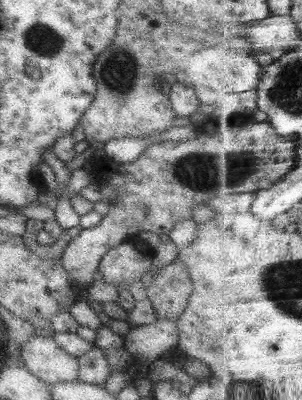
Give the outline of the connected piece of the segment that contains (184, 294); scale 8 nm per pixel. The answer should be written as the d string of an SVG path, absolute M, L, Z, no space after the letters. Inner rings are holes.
M175 259L167 265L152 281L145 293L149 297L154 319L176 321L187 305L192 292L189 273L181 261Z

